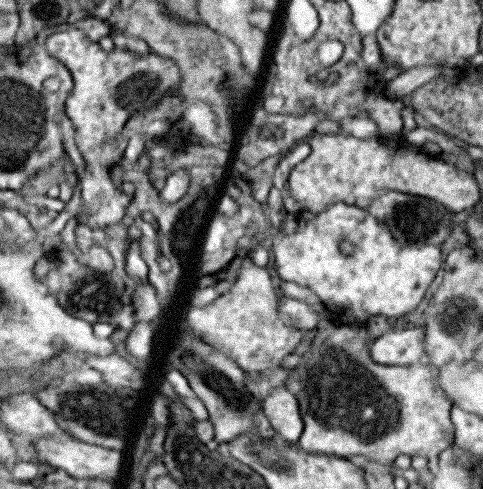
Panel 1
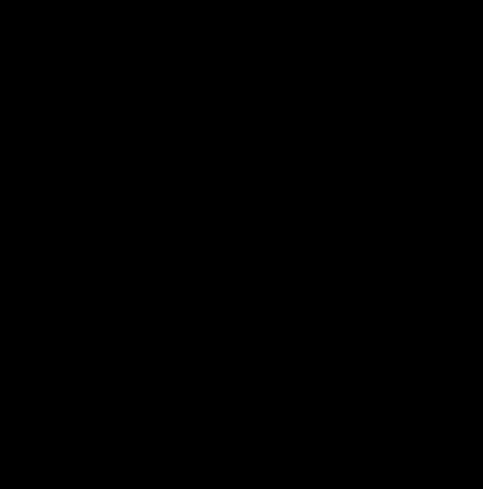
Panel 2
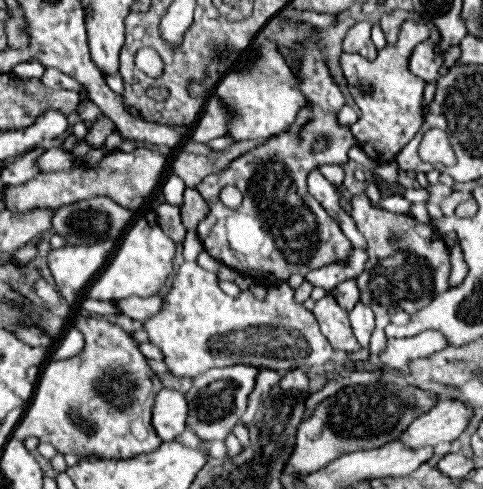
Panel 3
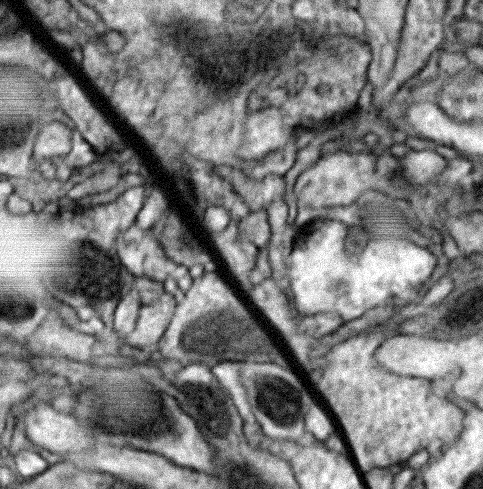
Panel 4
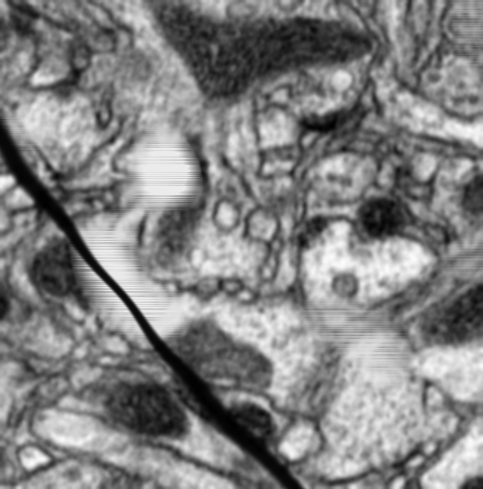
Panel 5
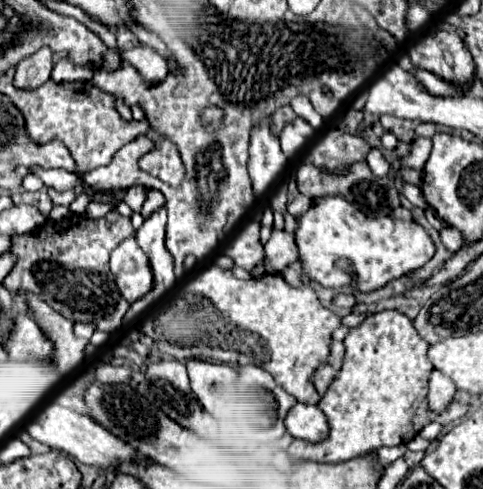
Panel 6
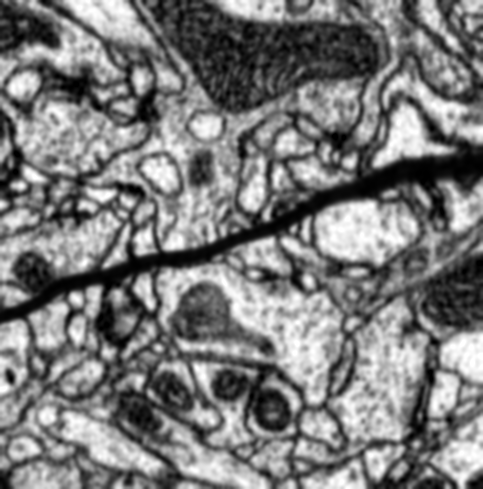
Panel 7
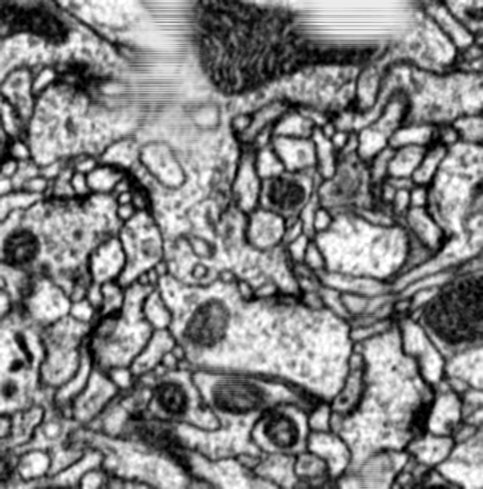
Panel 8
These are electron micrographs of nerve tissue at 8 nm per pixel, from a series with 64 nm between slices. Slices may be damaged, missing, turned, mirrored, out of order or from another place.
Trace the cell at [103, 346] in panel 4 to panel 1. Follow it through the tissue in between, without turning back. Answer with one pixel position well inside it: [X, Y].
[98, 297]

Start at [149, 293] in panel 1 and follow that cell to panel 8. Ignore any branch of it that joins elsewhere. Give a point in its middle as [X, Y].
[158, 315]

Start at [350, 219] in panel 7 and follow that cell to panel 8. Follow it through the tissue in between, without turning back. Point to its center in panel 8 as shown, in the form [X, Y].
[351, 246]

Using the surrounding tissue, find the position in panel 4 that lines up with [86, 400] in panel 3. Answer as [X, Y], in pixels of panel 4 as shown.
[374, 415]

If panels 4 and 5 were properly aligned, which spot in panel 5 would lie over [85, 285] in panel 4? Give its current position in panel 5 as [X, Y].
[79, 288]

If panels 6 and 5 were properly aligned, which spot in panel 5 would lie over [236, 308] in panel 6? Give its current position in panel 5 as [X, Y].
[240, 331]

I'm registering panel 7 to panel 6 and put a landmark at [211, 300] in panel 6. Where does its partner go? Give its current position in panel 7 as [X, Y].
[221, 296]

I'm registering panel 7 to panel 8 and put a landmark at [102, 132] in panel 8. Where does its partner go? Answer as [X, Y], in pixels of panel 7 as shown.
[106, 146]

